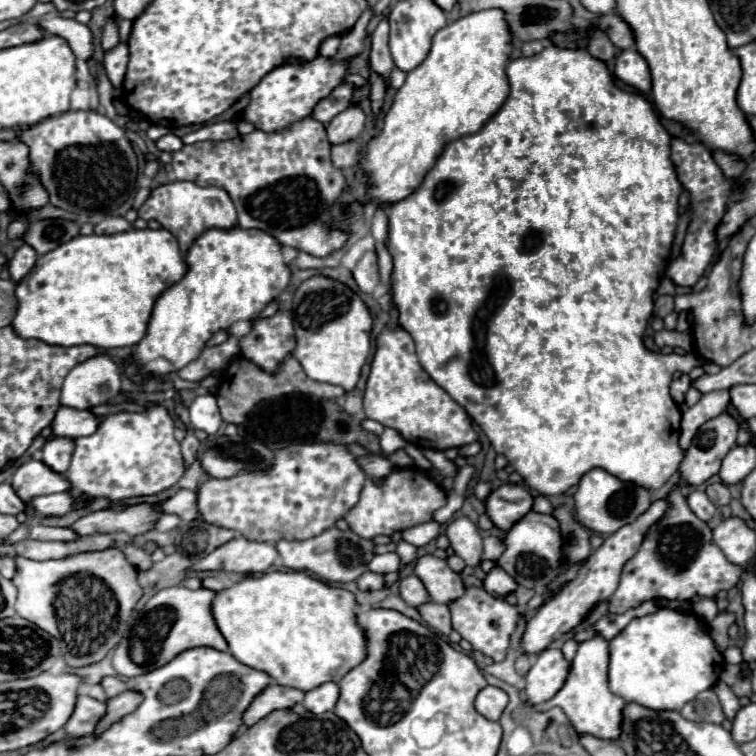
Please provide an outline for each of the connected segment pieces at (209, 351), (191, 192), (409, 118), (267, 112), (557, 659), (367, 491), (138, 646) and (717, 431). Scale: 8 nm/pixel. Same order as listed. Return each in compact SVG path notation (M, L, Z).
M229 333L227 341L223 341L221 345L215 345L215 347L205 347L201 351L201 355L195 361L191 361L189 365L185 365L183 369L179 369L177 375L185 381L201 381L211 371L225 369L237 357L237 353L239 353L239 341L235 335Z
M175 181L175 183L159 185L157 189L151 191L147 201L139 209L139 217L157 219L161 223L161 227L169 229L177 237L183 253L187 253L191 243L203 231L213 229L213 227L229 229L237 223L235 205L233 205L229 193L221 187L201 187L195 181Z
M501 9L461 15L433 37L427 59L407 73L405 85L397 91L385 115L381 133L367 143L361 155L359 171L369 175L369 197L375 203L391 205L407 197L433 167L443 145L457 137L477 133L497 113L509 95L505 65L511 53L513 35Z
M317 57L309 65L281 65L281 69L273 69L269 77L263 77L251 91L251 103L245 109L243 119L257 125L261 131L281 131L291 123L305 119L317 101L327 97L345 77L347 63L333 63L327 57Z
M545 649L539 653L525 677L525 701L529 705L541 705L543 701L551 699L565 683L567 671L569 663L561 657L559 649Z
M405 467L387 475L381 485L375 485L371 479L367 479L357 509L351 509L345 521L349 523L351 531L355 531L359 537L373 539L375 535L391 535L393 531L403 531L417 523L431 521L433 511L443 507L445 499L447 497L443 489L435 481L431 481L417 467Z
M177 585L177 587L157 591L145 603L141 611L133 613L129 631L125 633L125 637L119 641L119 645L113 651L113 669L121 677L131 679L131 677L163 667L175 655L179 655L181 651L193 649L193 647L203 645L203 647L227 651L227 641L223 639L211 615L213 597L215 597L215 591L209 591L203 587L193 591L183 585Z
M727 413L703 423L681 461L679 469L683 479L691 485L699 485L715 475L721 467L721 459L735 447L737 431L739 423Z

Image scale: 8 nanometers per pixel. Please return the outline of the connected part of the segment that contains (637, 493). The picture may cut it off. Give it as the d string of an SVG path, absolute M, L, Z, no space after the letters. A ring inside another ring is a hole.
M591 469L579 481L579 489L575 493L575 511L577 519L591 531L601 535L611 535L623 525L633 523L639 515L643 515L651 507L649 489L639 487L635 483L627 483L617 479L615 475L607 473L605 469Z

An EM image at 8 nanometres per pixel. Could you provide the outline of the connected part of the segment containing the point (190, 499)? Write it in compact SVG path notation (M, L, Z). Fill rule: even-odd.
M179 489L173 497L155 503L155 509L161 515L173 513L173 515L179 515L183 521L193 521L197 519L197 509L193 509L193 505L195 505L195 493L187 489Z

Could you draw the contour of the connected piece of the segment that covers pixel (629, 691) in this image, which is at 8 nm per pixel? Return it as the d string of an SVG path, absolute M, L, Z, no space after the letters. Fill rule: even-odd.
M663 607L633 619L609 641L609 687L625 701L637 701L647 709L679 711L687 701L717 683L723 663L725 659L703 621L693 613Z

